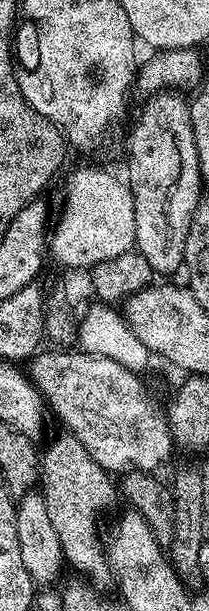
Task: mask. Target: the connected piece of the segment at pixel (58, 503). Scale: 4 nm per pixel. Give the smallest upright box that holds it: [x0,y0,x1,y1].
[40,434,116,585]

